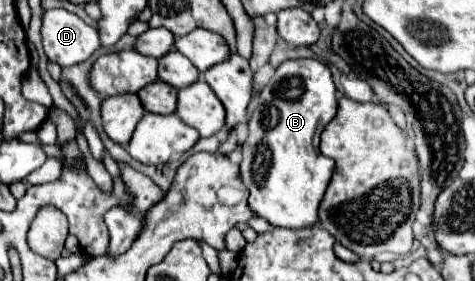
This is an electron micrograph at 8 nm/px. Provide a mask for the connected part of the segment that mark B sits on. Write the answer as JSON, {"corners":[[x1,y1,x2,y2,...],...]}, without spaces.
{"corners":[[292,59,284,61,264,91,258,97,258,105,248,121,248,139,242,145,242,183,248,187,250,197,250,209,268,223,276,227,288,227,288,229,300,229,308,227,310,223,318,221,318,203,322,201,322,195,328,187,328,181,334,171,334,161,324,157,318,149,320,133,326,123,332,121,338,109,336,99,336,87,332,81,330,67,318,59]]}

